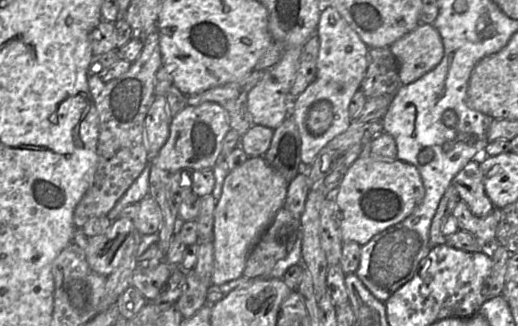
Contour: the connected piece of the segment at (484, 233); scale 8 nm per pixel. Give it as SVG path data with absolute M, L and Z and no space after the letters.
M459 201L452 212L457 220L459 230L474 235L479 242L488 247L496 243L497 227L500 221L500 210L494 209L486 217L476 217L464 201Z

